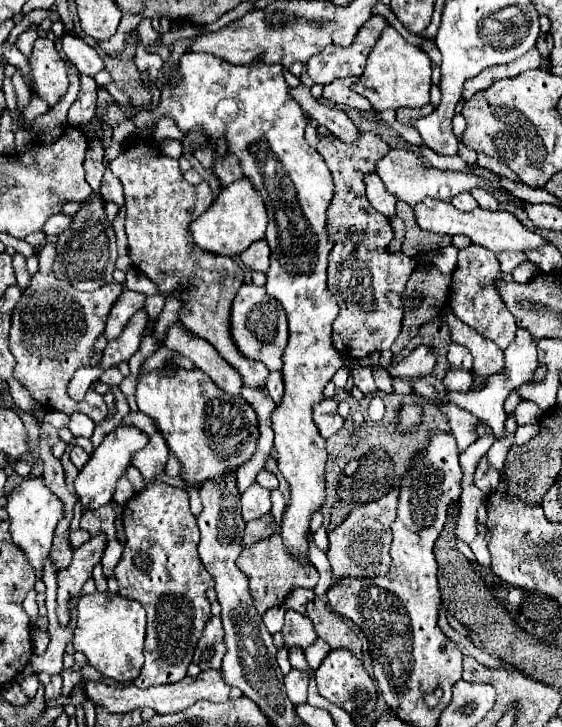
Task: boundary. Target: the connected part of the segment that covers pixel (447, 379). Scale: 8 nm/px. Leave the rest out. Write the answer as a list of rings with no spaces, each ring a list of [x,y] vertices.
[[[462,368],[448,370],[448,372],[446,372],[446,376],[444,376],[444,386],[446,386],[446,390],[466,392],[466,390],[470,390],[470,384],[472,384],[472,382],[474,382],[472,372],[462,370]]]

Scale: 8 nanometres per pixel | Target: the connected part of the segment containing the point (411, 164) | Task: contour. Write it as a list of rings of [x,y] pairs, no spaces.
[[[388,150],[388,154],[378,160],[376,164],[376,174],[382,178],[384,186],[388,192],[392,192],[398,200],[404,200],[408,204],[418,204],[424,196],[430,196],[430,198],[436,198],[436,200],[444,200],[444,202],[450,202],[456,194],[460,192],[466,192],[470,190],[472,186],[482,186],[486,188],[490,194],[494,194],[494,198],[500,202],[500,204],[510,204],[510,206],[516,206],[514,202],[508,200],[508,192],[494,192],[492,186],[482,180],[482,178],[476,178],[476,176],[470,176],[470,174],[460,174],[460,172],[442,172],[442,170],[436,170],[436,168],[430,168],[430,166],[422,166],[422,160],[410,152],[410,150]]]

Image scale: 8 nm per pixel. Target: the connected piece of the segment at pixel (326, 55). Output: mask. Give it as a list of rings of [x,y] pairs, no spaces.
[[[372,16],[354,38],[354,44],[342,48],[342,46],[330,46],[318,56],[310,58],[306,64],[308,76],[314,80],[314,84],[330,84],[336,78],[346,76],[360,76],[364,72],[366,54],[374,48],[376,40],[380,38],[380,32],[388,26],[388,22],[380,16]]]

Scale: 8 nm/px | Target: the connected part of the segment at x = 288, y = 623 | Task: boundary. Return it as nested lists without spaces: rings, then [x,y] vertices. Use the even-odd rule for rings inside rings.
[[[294,610],[286,612],[282,634],[284,634],[286,648],[292,648],[292,646],[308,648],[316,640],[316,632],[314,632],[312,620],[308,616],[302,616],[302,614],[294,612]]]

